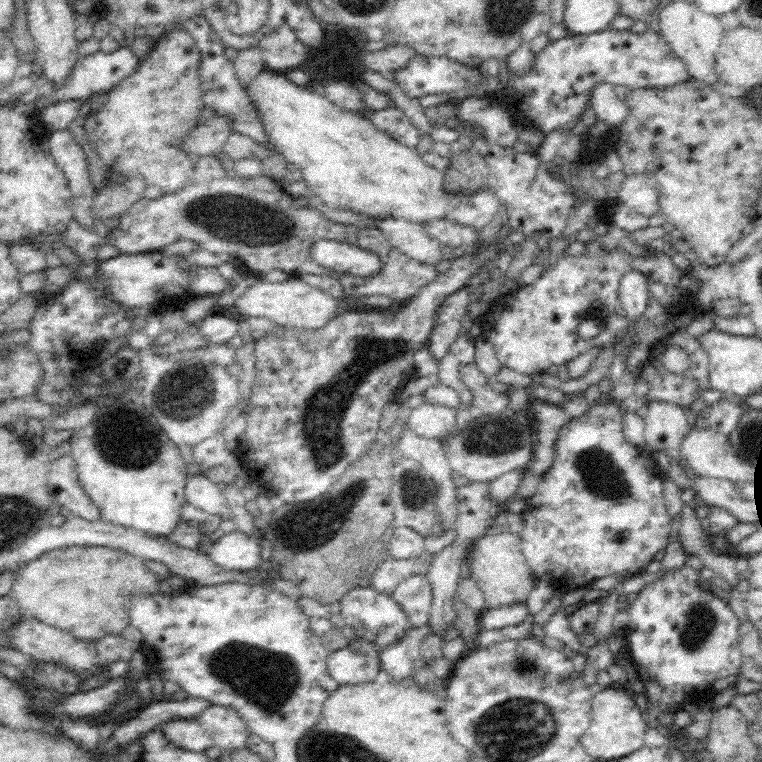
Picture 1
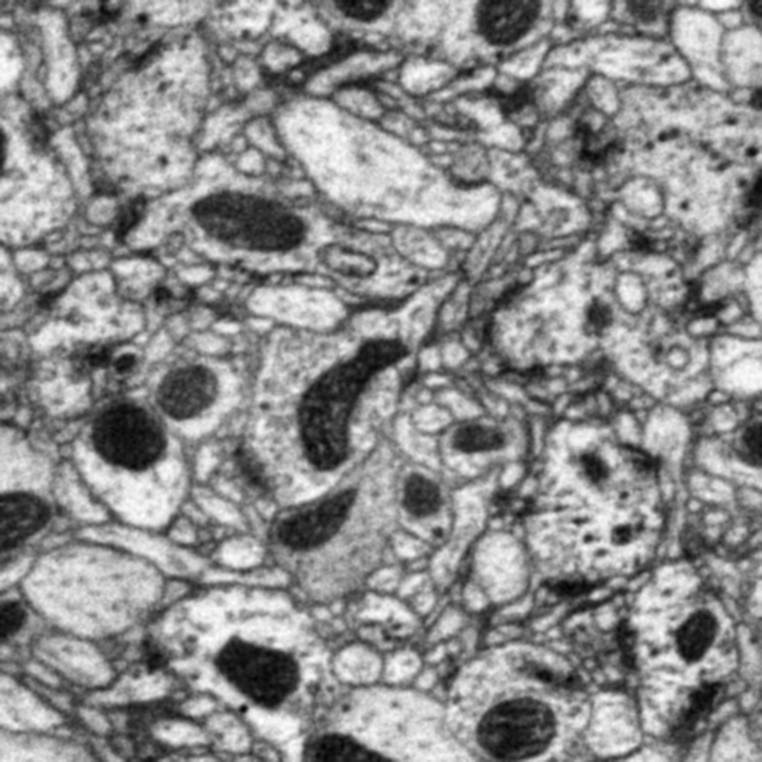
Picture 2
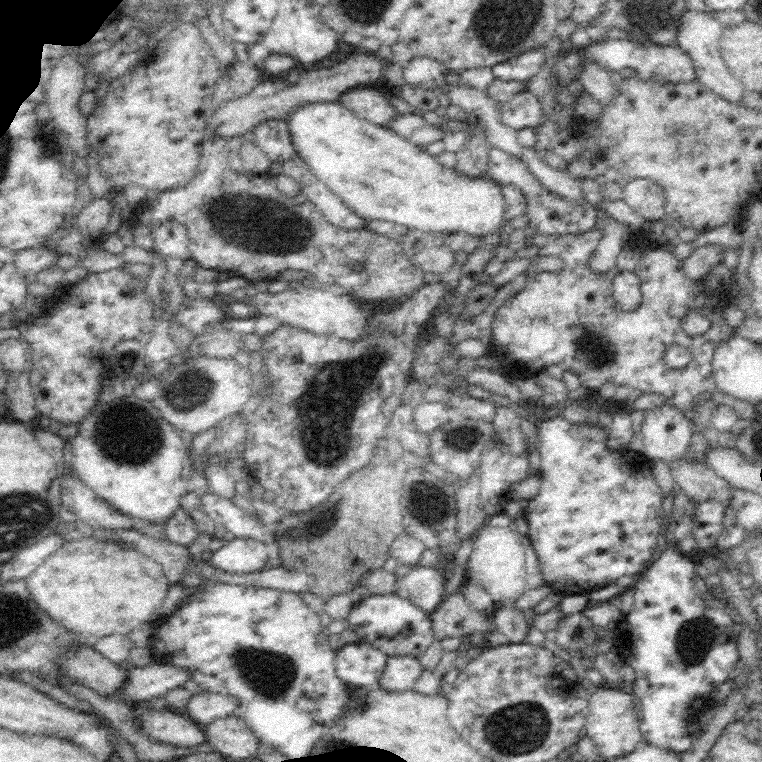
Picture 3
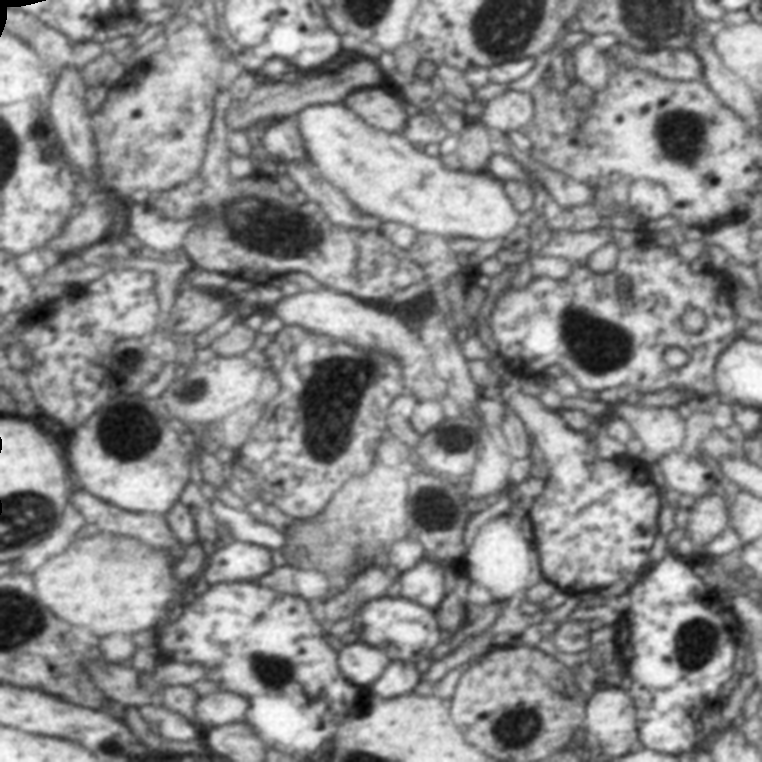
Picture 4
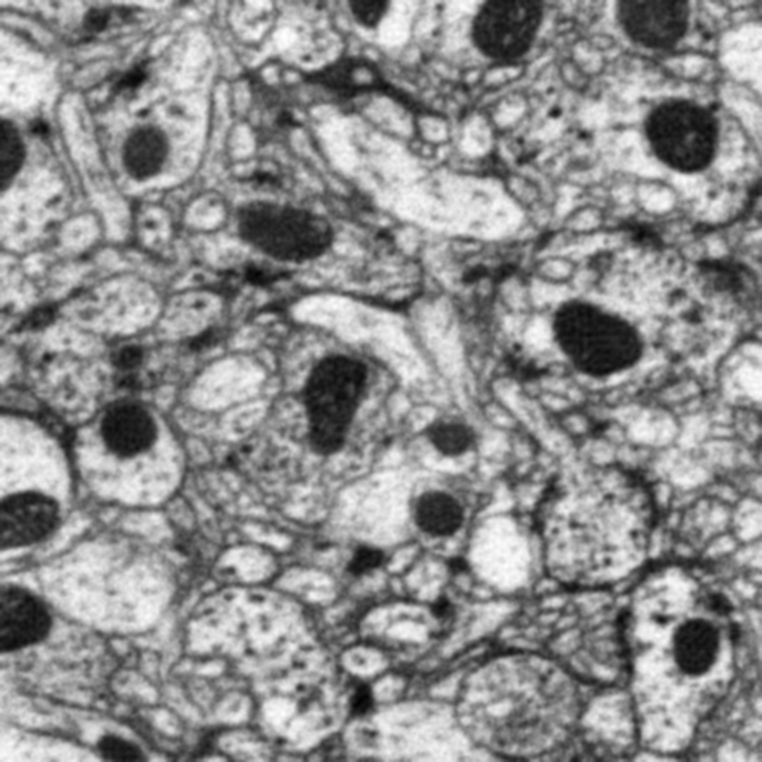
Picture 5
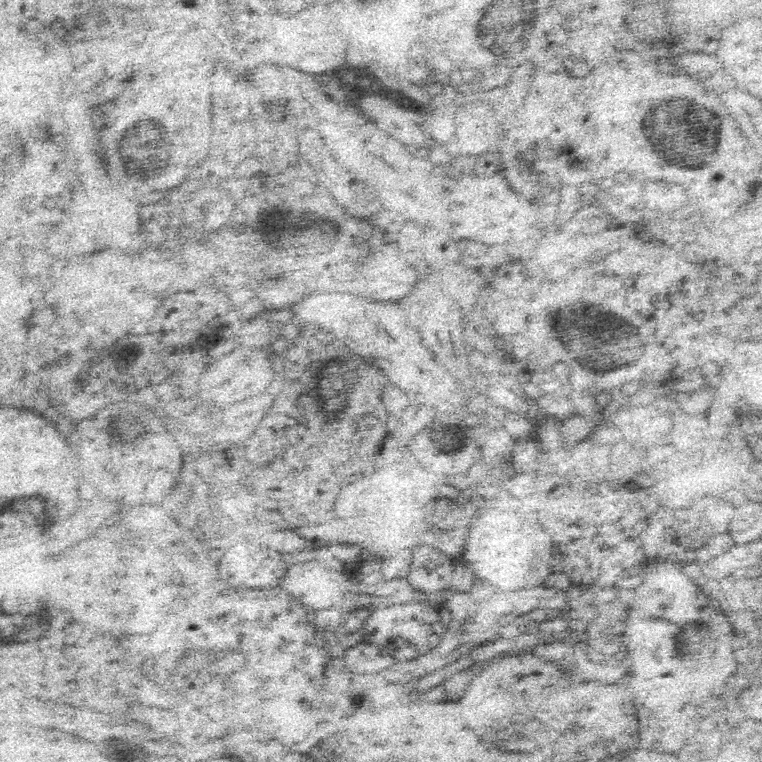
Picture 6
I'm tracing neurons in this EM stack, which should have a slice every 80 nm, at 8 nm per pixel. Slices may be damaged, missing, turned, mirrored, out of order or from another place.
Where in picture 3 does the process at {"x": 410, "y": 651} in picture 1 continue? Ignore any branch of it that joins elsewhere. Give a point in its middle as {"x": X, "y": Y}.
{"x": 402, "y": 672}

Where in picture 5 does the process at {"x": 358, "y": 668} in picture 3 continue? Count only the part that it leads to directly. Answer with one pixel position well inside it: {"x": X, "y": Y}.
{"x": 364, "y": 662}

